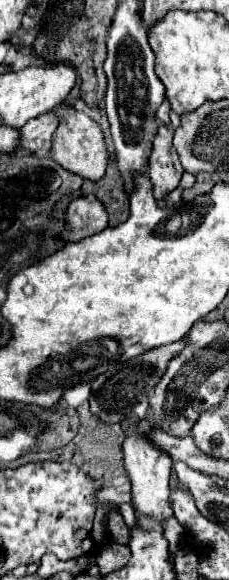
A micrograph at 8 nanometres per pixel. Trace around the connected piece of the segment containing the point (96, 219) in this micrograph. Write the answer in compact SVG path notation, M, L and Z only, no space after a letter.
M81 196L69 204L67 226L63 236L71 242L79 242L91 234L107 228L107 212L95 196Z

